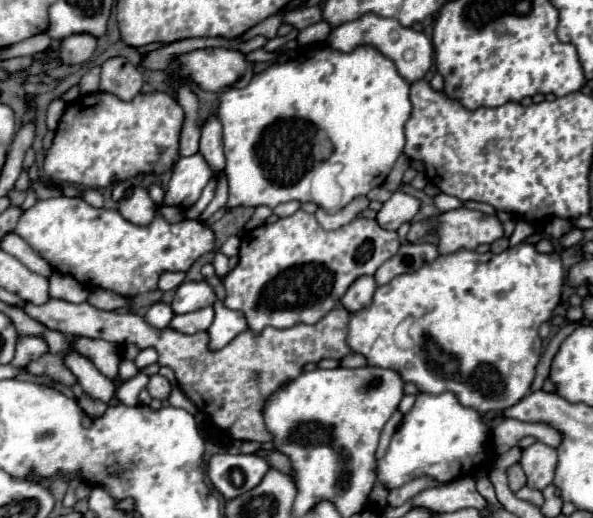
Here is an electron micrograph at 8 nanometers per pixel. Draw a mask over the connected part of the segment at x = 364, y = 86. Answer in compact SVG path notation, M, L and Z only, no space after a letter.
M362 44L358 48L354 48L352 52L338 52L330 46L324 48L316 48L314 52L310 52L306 58L300 60L290 60L284 64L272 64L268 66L264 72L256 74L248 86L244 88L228 88L224 92L220 92L218 96L218 110L216 110L216 118L222 122L224 130L224 152L226 152L226 178L228 178L228 186L230 186L230 198L228 198L228 206L236 208L236 206L268 206L268 208L276 208L282 202L290 202L290 200L300 200L300 202L310 202L312 200L312 178L316 174L316 170L322 164L342 164L342 184L340 184L340 196L338 202L328 208L330 214L342 210L352 198L356 196L366 196L372 188L382 184L382 178L386 180L388 172L392 170L396 158L402 154L404 150L404 124L412 112L412 104L408 98L408 90L410 84L398 74L394 62L390 58L386 58L382 52L378 52L374 46Z

